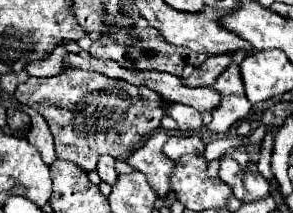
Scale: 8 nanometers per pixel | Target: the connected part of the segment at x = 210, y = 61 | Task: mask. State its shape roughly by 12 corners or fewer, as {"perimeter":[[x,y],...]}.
{"perimeter":[[213,54],[189,78],[187,86],[211,86],[235,54]]}

